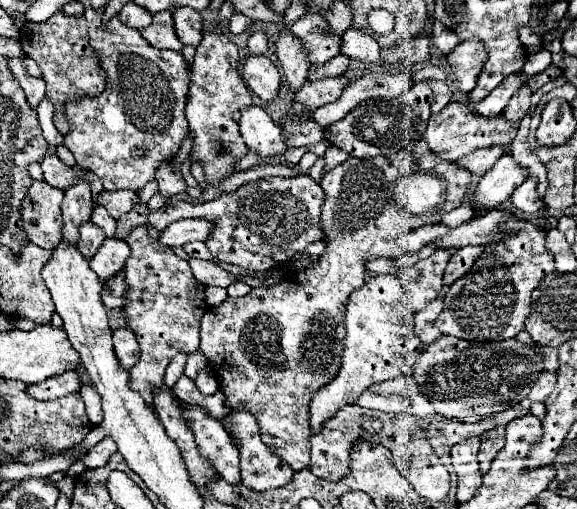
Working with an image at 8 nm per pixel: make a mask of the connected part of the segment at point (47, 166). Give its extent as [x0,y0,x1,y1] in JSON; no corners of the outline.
[41,154,77,190]

